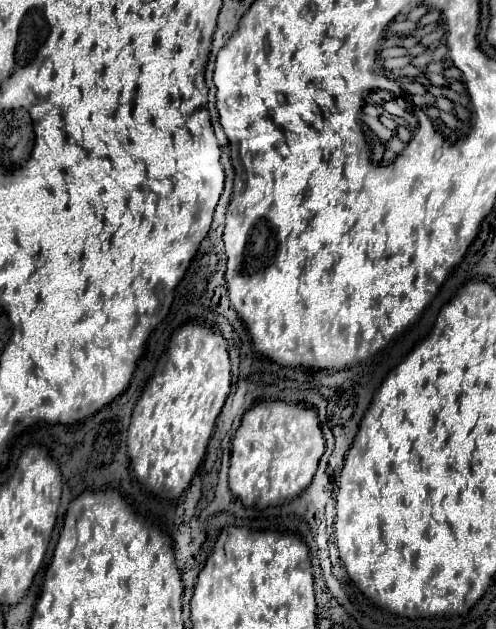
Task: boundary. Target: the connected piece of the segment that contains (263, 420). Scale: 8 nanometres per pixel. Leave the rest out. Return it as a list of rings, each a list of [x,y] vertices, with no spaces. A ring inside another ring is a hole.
[[[260,401],[258,407],[252,407],[244,413],[242,425],[232,439],[232,457],[230,457],[230,491],[244,507],[276,507],[298,497],[308,483],[312,481],[318,461],[324,453],[324,435],[318,423],[318,415],[312,407],[290,405],[284,401]]]

